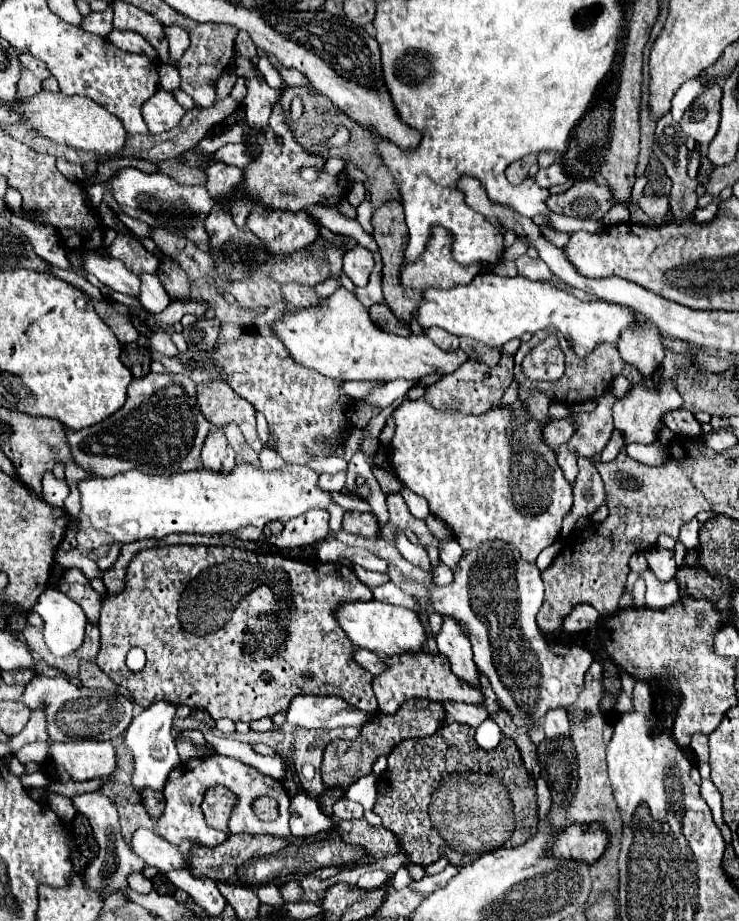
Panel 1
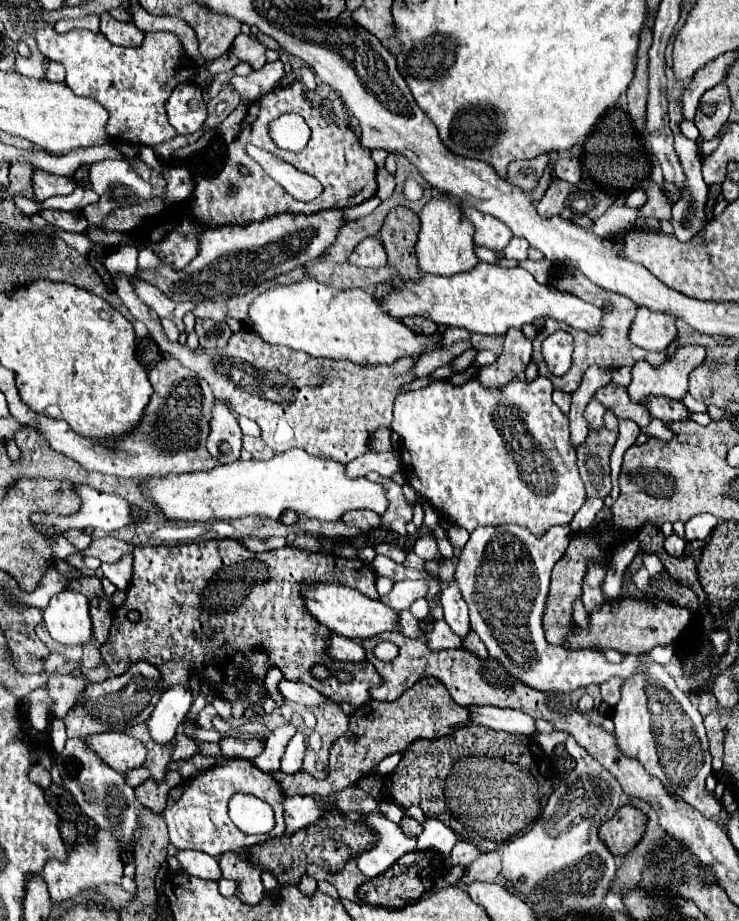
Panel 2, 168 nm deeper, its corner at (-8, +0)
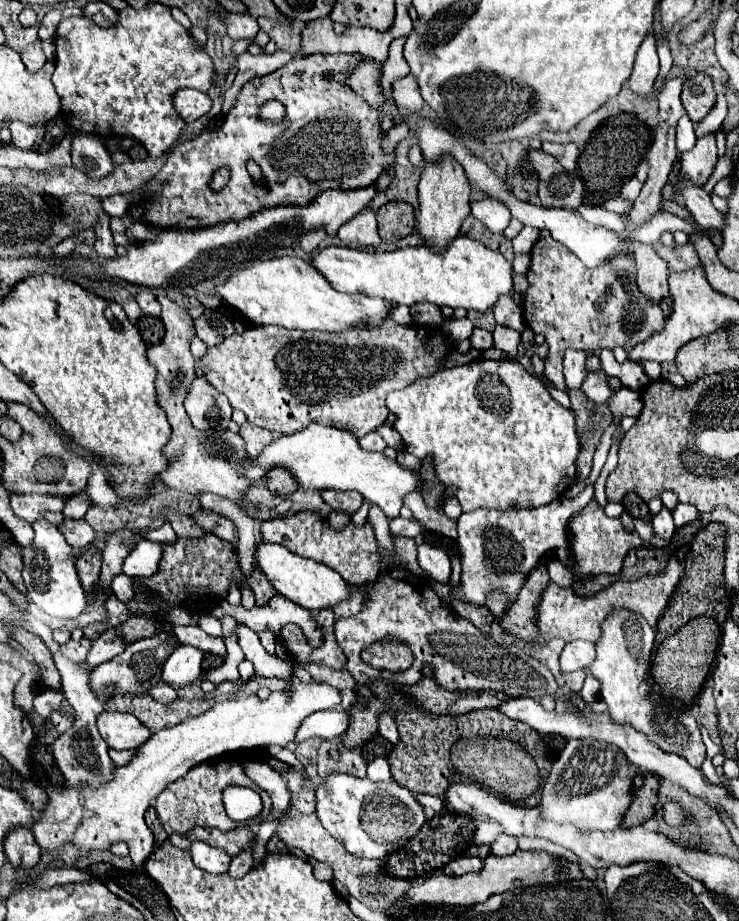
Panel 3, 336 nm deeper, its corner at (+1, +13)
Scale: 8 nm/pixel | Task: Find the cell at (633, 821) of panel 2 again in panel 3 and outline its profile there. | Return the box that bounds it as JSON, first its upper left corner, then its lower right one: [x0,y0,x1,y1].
[622,774,658,828]

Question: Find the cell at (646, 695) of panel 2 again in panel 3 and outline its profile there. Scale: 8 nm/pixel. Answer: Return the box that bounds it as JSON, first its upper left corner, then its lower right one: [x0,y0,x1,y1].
[590,610,706,768]

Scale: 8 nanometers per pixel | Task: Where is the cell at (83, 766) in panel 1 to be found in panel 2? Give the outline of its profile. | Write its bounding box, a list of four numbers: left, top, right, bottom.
[89,733,147,773]

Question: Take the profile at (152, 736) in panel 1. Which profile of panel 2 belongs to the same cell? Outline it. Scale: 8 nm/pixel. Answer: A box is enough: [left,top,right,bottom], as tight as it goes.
[149,685,193,743]

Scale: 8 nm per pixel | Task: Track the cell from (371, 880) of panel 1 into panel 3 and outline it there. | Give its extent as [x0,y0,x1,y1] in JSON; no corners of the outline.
[316,774,426,858]

